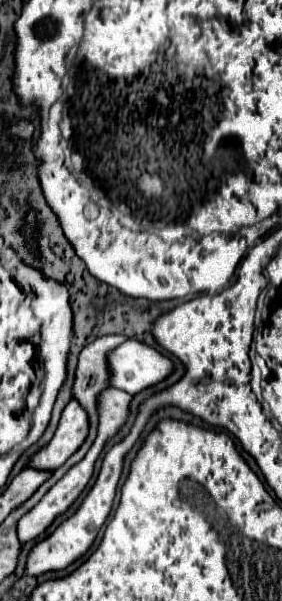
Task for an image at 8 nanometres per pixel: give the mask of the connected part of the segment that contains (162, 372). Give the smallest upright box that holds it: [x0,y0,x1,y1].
[110,339,174,395]

